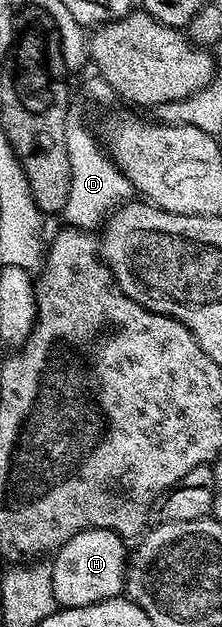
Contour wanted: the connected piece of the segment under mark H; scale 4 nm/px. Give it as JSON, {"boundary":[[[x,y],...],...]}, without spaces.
{"boundary":[[[92,528],[73,535],[52,559],[53,592],[60,607],[78,608],[109,600],[124,591],[128,547],[117,532]]]}

